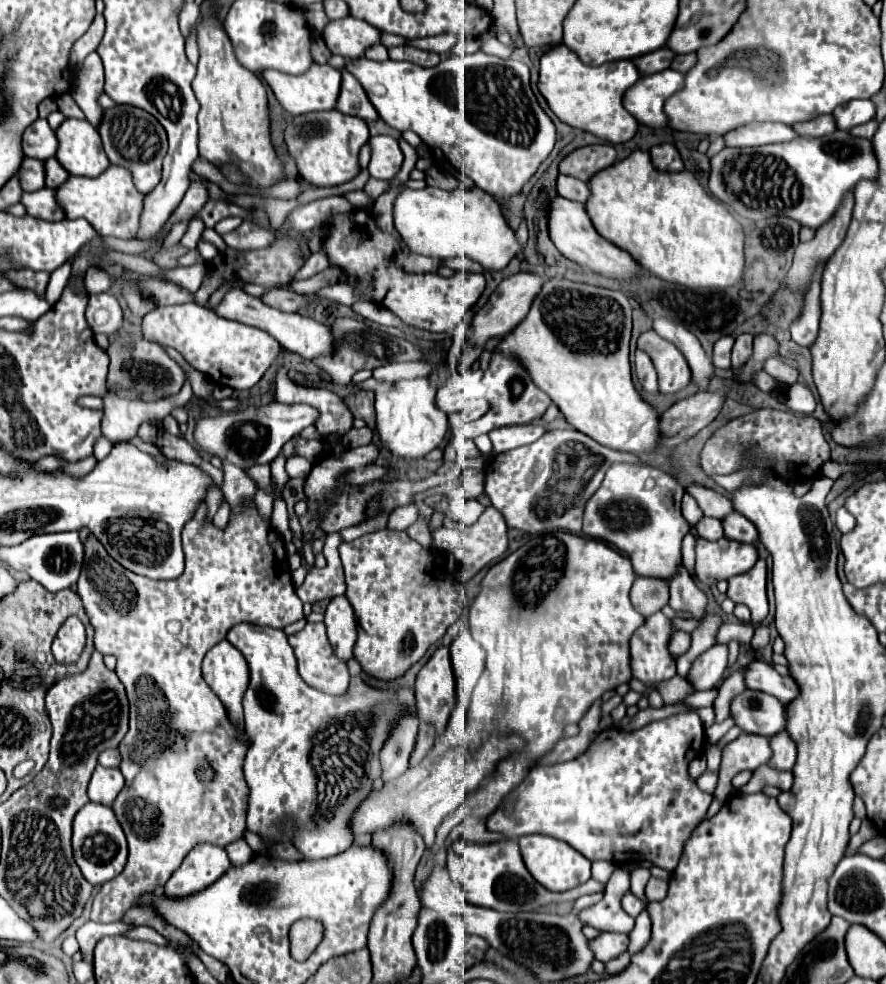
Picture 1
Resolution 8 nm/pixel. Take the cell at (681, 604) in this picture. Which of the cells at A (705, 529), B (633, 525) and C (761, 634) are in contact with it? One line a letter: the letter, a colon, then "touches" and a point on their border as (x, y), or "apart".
A: apart
B: touches (675, 575)
C: apart

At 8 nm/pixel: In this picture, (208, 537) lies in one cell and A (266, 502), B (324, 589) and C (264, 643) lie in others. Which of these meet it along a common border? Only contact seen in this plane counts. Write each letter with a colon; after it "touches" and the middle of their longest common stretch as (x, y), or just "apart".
A: touches (258, 510)
B: touches (298, 596)
C: touches (247, 785)

